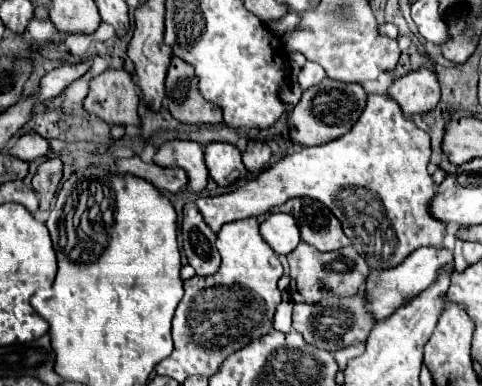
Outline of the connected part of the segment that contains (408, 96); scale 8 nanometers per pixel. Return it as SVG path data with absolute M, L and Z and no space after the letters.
M420 68L392 82L388 96L398 102L402 112L410 118L414 114L426 114L440 102L440 86L436 74L428 68Z

